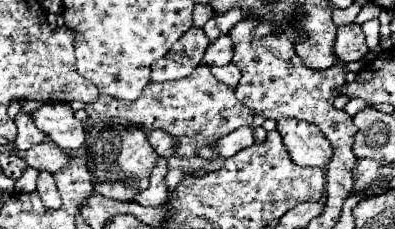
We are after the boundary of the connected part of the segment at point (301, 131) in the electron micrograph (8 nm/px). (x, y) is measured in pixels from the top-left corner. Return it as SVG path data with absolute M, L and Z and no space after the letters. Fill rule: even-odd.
M279 120L277 130L281 132L291 160L297 166L327 168L333 158L333 148L315 124L301 120Z

